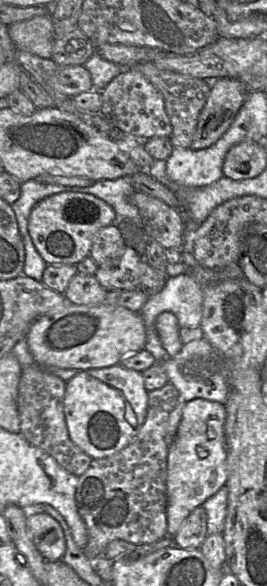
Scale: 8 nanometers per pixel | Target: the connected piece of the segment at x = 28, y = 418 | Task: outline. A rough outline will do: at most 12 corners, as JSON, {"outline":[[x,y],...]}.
{"outline":[[22,367],[20,434],[80,477],[93,459],[69,437],[67,382]]}

